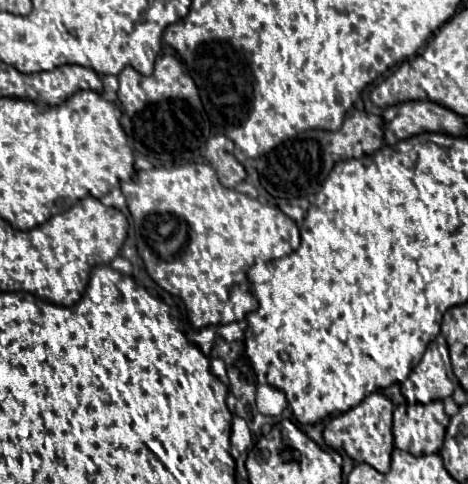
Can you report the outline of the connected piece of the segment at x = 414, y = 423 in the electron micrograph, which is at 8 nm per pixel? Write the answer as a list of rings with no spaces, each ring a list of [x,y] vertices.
[[[431,401],[427,405],[407,405],[401,423],[397,407],[393,411],[395,447],[409,451],[411,455],[437,453],[443,445],[447,423],[449,417],[445,415],[441,401]]]

